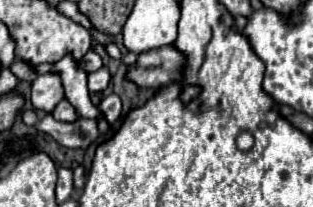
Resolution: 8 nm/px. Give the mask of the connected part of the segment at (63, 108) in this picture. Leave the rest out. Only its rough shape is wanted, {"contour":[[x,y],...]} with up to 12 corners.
{"contour":[[62,100],[52,116],[62,122],[74,122],[78,116],[68,100]]}

